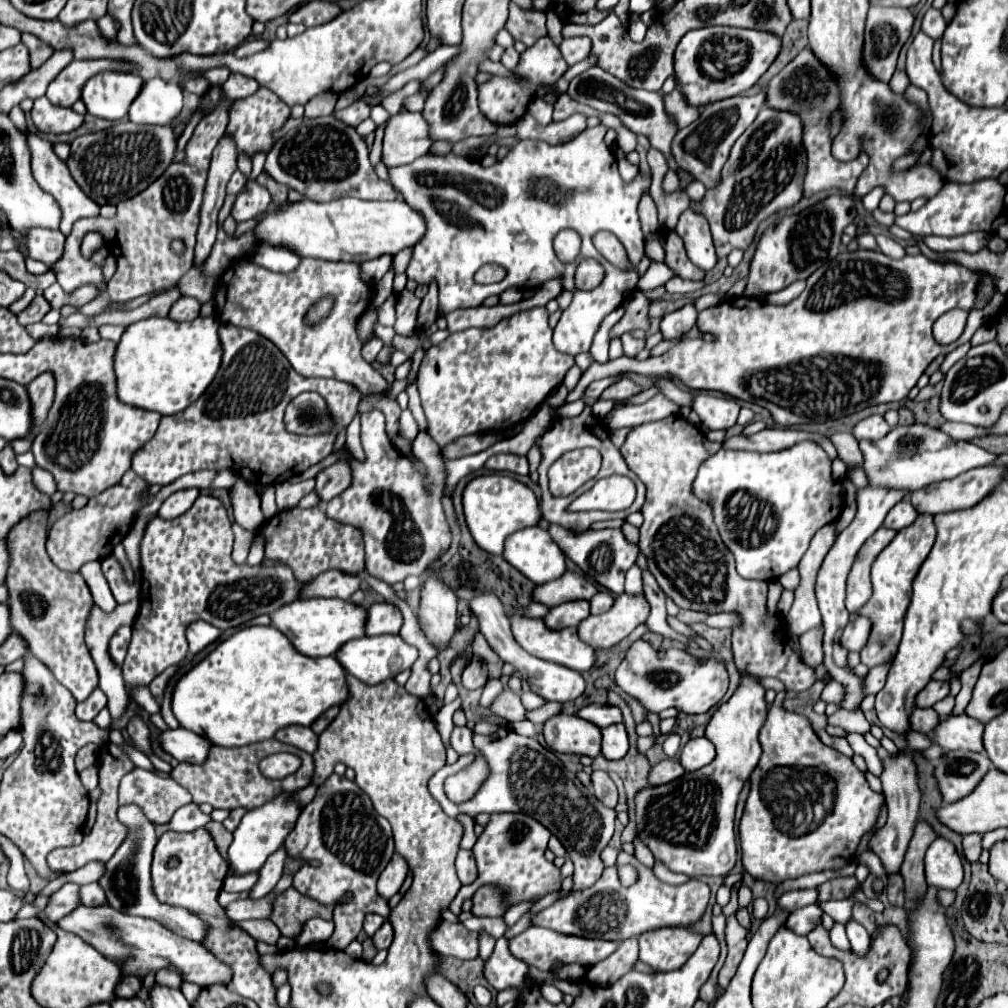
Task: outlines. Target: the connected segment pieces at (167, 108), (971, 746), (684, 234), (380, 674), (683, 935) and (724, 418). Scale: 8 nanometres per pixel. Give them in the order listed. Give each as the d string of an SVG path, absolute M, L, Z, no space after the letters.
M150 79L130 107L128 119L142 125L172 125L182 111L182 89L176 81Z
M968 715L948 717L946 721L940 721L940 725L934 729L932 739L940 747L948 751L974 751L982 753L982 731L984 725Z
M686 209L678 219L676 233L682 237L688 259L696 267L700 267L702 271L710 271L716 265L716 253L712 247L710 227L702 215Z
M378 635L378 637L360 637L360 639L350 639L344 643L336 659L342 663L342 667L358 677L366 685L378 685L390 677L396 677L400 671L410 669L414 661L418 659L418 649L414 645L408 645L400 635Z
M684 927L648 931L640 937L640 961L656 971L674 971L690 959L700 941L702 935Z
M692 391L692 409L700 415L702 425L708 429L730 429L740 411L740 403L732 397L720 397L704 391Z

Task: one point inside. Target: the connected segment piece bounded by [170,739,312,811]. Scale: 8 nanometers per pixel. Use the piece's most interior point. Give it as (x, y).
(230, 778)

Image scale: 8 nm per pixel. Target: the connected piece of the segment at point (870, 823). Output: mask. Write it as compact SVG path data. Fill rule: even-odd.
M785 692L777 693L774 705L768 711L768 719L760 729L762 757L750 775L752 787L746 799L744 815L740 819L744 869L754 879L772 883L784 883L808 873L838 871L846 867L856 855L862 837L876 827L878 815L886 801L884 793L870 789L864 773L852 763L850 757L824 745L818 735L812 733L808 719L796 713L786 713L780 707L785 695Z

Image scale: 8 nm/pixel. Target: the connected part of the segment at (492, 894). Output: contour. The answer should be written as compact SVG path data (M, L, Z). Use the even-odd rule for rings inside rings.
M484 887L480 889L474 897L474 915L478 917L502 917L504 909L500 907L500 893L492 887Z

